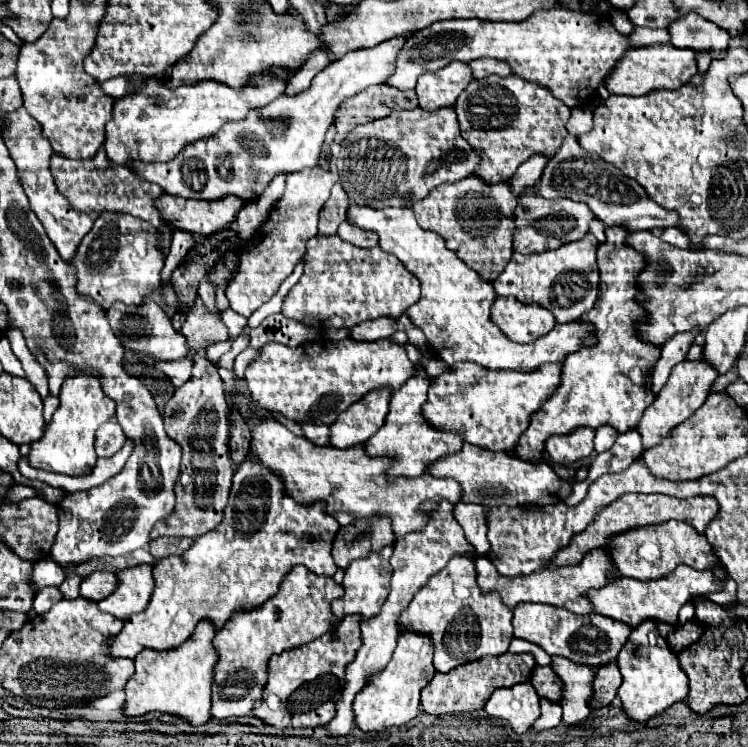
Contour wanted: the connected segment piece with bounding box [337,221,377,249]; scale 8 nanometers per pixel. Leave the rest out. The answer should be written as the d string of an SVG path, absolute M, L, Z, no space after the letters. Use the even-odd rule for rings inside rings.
M347 221L341 223L337 235L339 235L343 241L347 241L347 243L351 243L351 245L355 245L355 247L371 249L371 247L377 245L375 233L367 233L365 229L351 229L351 225L347 225Z

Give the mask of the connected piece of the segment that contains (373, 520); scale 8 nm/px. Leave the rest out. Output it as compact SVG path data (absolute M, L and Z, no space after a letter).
M373 515L341 527L333 539L333 559L339 569L347 569L351 561L369 557L371 551L381 551L397 541L391 519L387 515Z

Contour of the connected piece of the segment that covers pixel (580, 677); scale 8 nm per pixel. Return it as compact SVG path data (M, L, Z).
M553 657L551 667L563 681L563 723L569 727L583 723L591 713L591 709L587 709L587 697L591 697L591 681L595 671L587 665L571 663L565 657Z

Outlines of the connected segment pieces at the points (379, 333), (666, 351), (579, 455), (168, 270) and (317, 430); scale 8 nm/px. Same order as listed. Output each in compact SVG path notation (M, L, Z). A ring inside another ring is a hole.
M381 317L375 321L363 321L349 331L349 339L353 341L379 341L391 337L397 331L397 321L389 317Z
M677 333L675 337L671 337L671 341L667 341L667 345L661 347L659 361L655 363L655 369L651 373L651 391L653 391L653 395L657 395L661 391L661 387L665 385L671 369L685 359L687 349L693 345L697 335L699 333Z
M575 429L575 433L547 439L547 453L559 465L573 465L593 455L593 429Z
M175 231L173 241L171 241L171 251L165 259L165 267L163 267L163 281L169 281L173 269L183 261L183 257L187 255L187 251L195 245L195 239L191 233L187 231Z
M299 423L303 429L303 435L313 441L315 445L329 445L329 427L327 425L311 425L311 423Z

